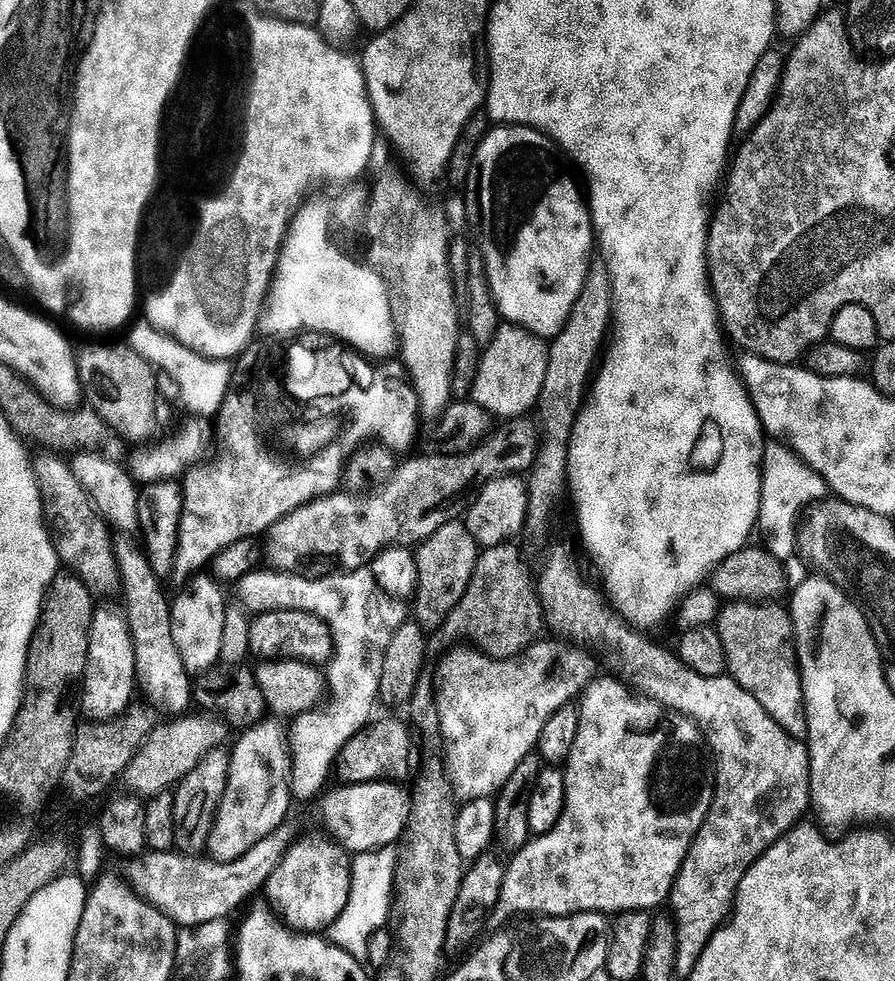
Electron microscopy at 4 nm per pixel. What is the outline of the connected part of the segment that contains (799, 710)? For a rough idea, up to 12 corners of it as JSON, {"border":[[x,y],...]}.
{"border":[[732,602],[727,675],[789,736],[808,718],[792,621]]}

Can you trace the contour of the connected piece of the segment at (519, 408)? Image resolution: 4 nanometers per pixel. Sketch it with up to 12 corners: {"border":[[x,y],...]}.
{"border":[[501,323],[471,399],[493,417],[531,413],[549,345]]}

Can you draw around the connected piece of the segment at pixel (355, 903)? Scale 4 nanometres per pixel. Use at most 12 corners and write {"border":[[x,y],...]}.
{"border":[[398,848],[357,853],[328,938],[362,964],[391,919]]}

